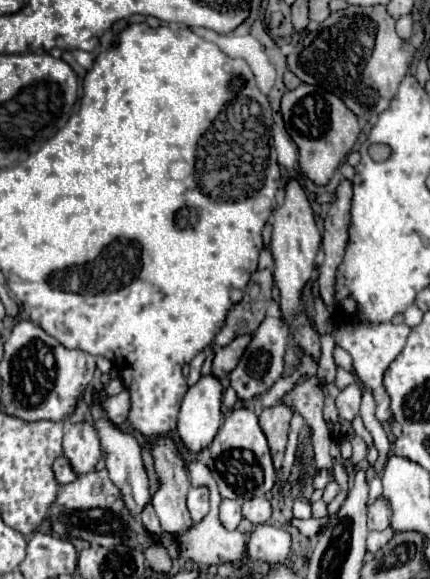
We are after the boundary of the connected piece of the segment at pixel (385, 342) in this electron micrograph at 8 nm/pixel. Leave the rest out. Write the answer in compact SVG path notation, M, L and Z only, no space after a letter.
M390 322L386 324L376 324L376 326L362 326L362 324L336 324L332 336L336 338L336 344L340 348L344 348L350 356L352 356L352 366L354 372L358 374L358 378L372 388L374 392L374 400L376 400L376 418L380 422L388 422L388 418L392 416L390 408L388 408L388 394L382 386L382 374L384 370L390 366L390 362L402 352L406 338L410 334L410 328L406 324L394 326Z

